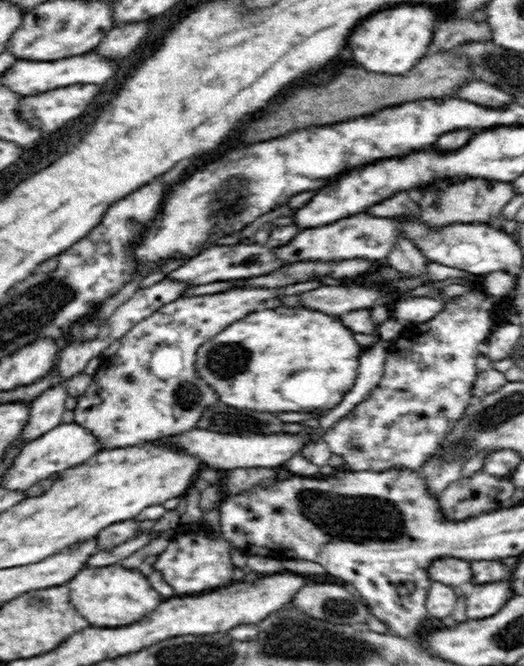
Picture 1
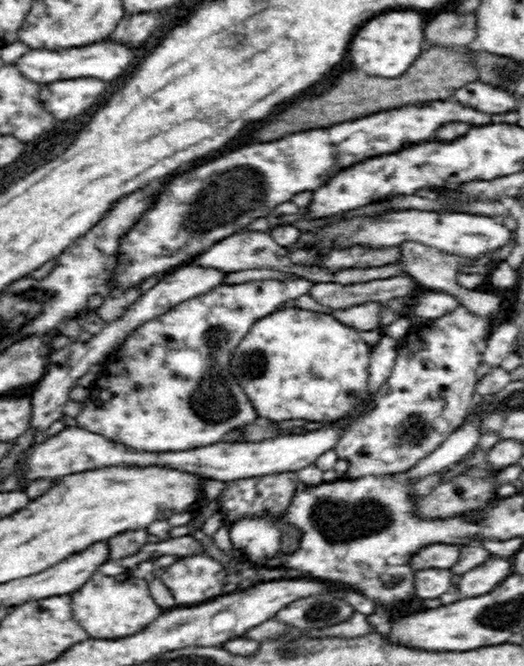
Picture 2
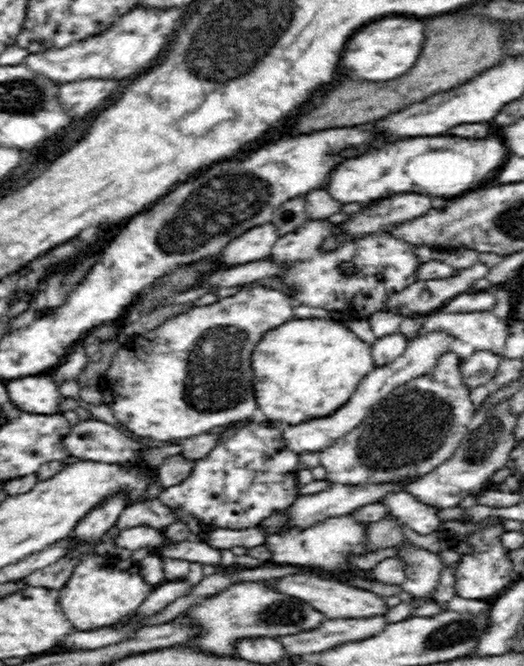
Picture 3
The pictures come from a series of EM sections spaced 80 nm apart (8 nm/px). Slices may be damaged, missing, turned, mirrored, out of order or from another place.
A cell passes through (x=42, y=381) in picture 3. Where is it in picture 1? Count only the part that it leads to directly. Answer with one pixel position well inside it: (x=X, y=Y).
(x=4, y=424)

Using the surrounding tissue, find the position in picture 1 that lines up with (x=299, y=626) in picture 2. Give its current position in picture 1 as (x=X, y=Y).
(x=308, y=618)

